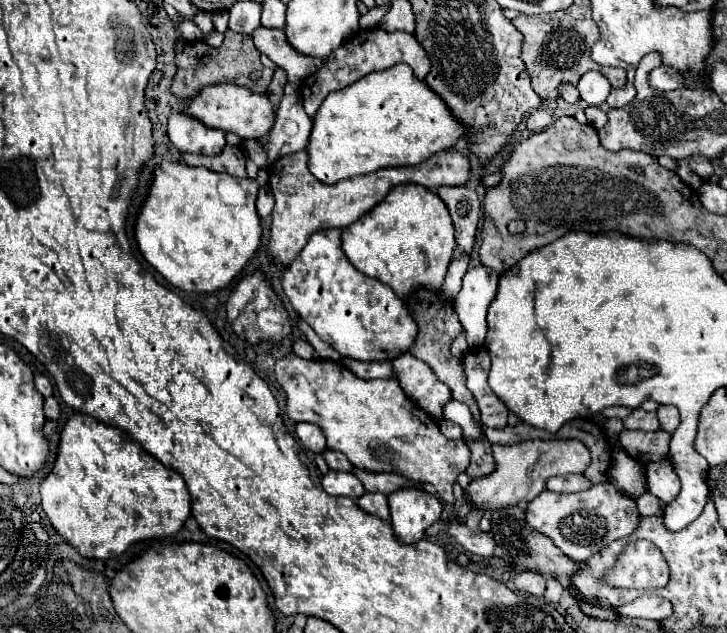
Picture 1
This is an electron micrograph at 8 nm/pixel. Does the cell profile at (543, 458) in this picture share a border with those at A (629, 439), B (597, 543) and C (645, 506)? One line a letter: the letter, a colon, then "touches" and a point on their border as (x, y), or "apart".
A: apart
B: touches (534, 497)
C: apart

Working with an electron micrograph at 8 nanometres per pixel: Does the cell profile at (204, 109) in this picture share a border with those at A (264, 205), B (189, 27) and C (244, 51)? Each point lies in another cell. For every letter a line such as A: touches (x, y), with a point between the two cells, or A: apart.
A: apart
B: apart
C: touches (226, 83)

